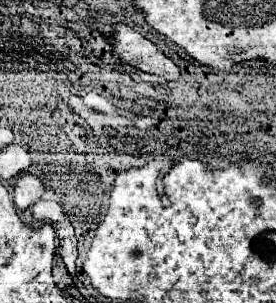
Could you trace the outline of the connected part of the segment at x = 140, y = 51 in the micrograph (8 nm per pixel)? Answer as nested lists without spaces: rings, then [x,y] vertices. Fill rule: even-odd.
[[[124,23],[116,25],[116,33],[112,39],[114,53],[120,57],[120,61],[158,77],[164,77],[168,81],[178,81],[182,77],[180,69],[172,59],[168,59],[154,43],[150,43],[146,37],[136,33]]]

